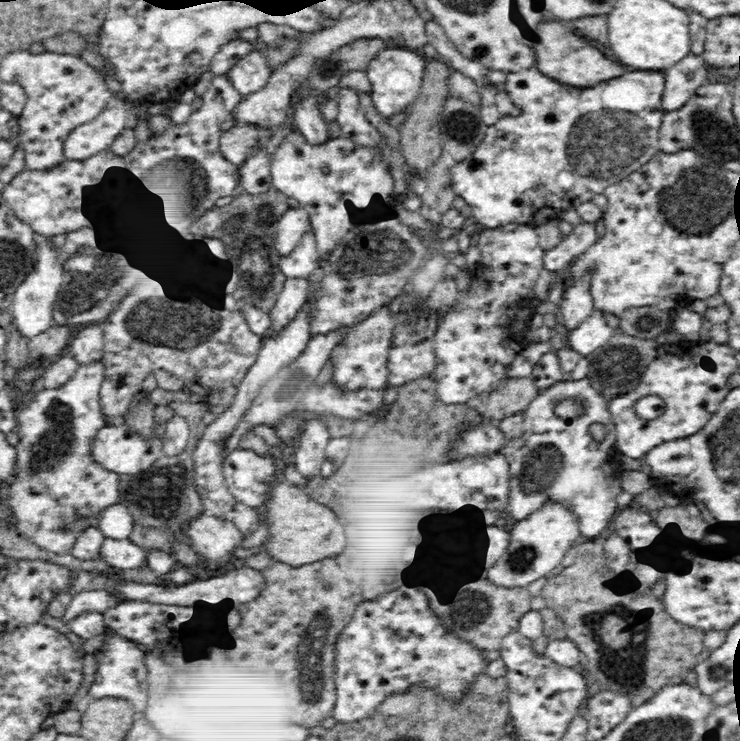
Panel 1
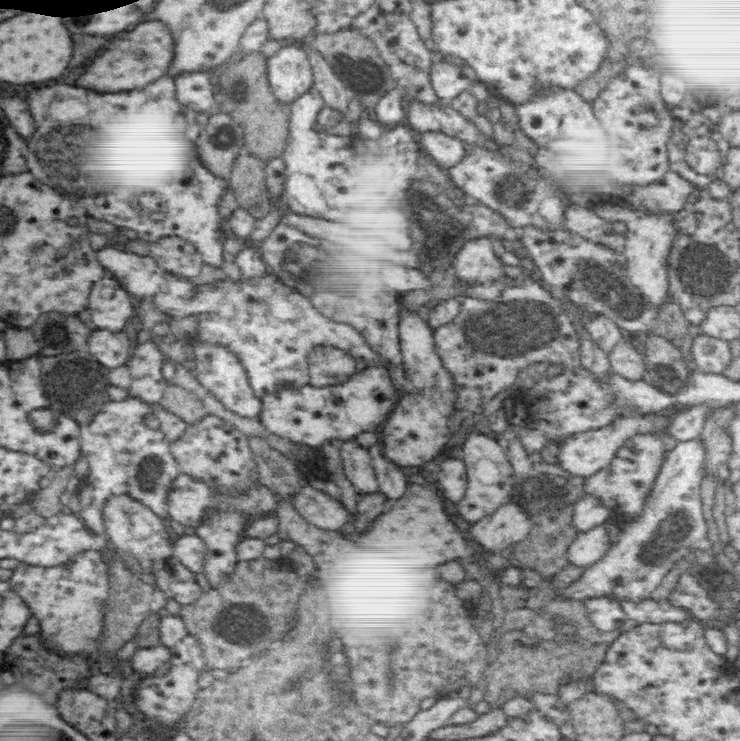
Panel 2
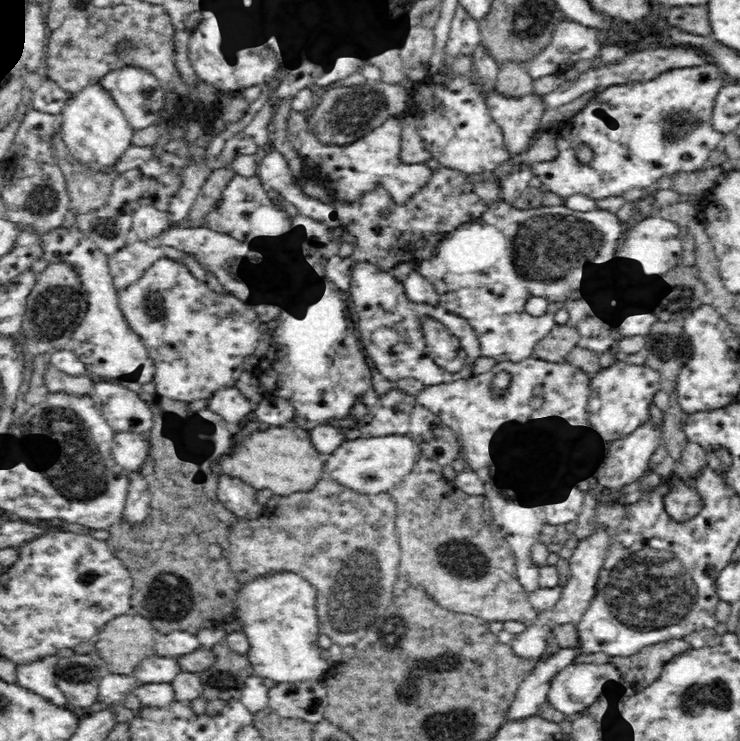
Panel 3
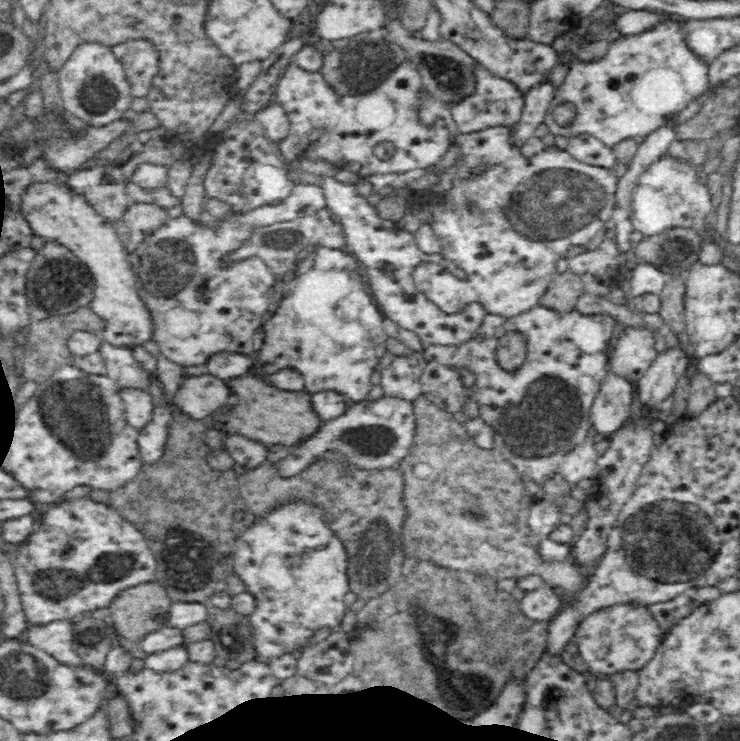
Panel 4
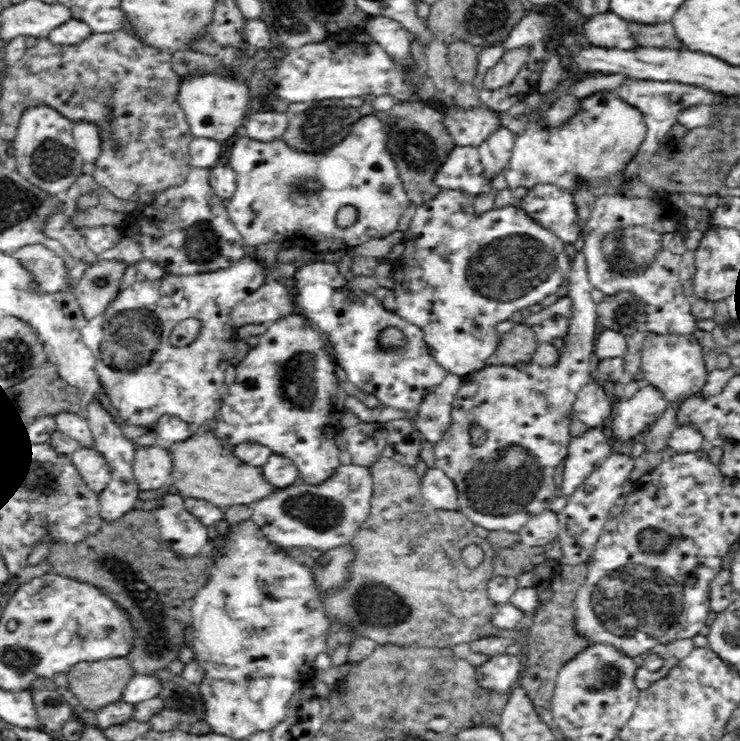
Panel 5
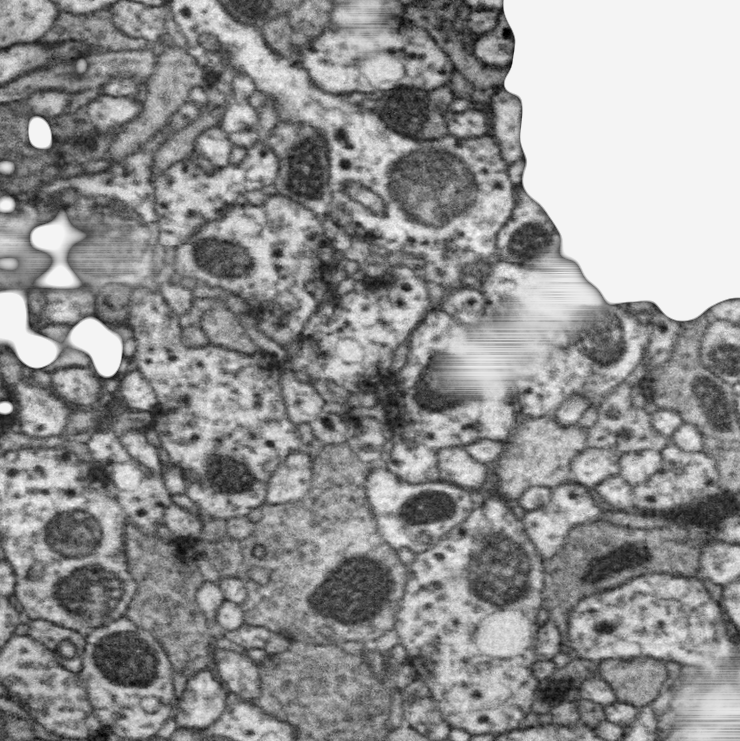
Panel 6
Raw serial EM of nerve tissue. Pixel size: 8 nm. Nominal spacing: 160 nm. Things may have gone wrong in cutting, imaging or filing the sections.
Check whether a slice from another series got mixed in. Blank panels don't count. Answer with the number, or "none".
none

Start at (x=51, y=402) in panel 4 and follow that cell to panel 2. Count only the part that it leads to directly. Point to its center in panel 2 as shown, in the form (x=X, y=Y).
(x=672, y=525)

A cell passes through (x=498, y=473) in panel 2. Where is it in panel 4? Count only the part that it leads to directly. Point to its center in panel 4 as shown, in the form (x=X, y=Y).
(x=223, y=366)

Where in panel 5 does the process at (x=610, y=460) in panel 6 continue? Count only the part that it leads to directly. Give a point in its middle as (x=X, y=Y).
(x=150, y=466)

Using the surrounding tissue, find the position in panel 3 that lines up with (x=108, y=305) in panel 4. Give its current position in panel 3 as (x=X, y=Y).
(x=94, y=339)

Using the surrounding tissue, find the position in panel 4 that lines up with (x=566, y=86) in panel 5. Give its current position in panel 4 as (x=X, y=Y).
(x=608, y=27)

